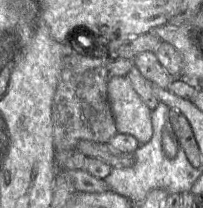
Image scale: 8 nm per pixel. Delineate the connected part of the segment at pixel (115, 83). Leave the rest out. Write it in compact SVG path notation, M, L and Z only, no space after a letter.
M115 76L107 82L107 95L117 133L133 136L140 145L150 141L153 133L151 111L125 77Z

